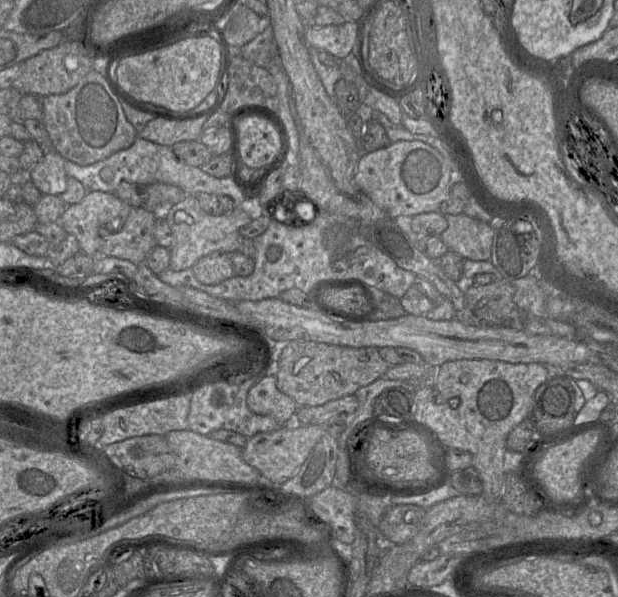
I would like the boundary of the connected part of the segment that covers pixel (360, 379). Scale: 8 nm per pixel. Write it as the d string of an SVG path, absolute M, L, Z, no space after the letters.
M312 341L276 342L280 347L281 357L276 375L277 388L280 392L291 397L299 407L314 407L343 396L353 395L357 389L381 378L388 370L388 364L379 356L378 349L350 348L316 343Z

